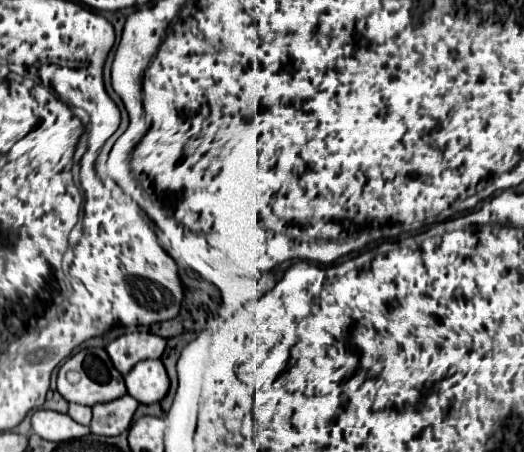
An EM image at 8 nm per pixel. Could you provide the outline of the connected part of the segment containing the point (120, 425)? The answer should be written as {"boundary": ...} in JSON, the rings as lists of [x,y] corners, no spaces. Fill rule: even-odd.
{"boundary":[[[124,394],[116,400],[110,400],[110,402],[94,404],[90,432],[100,434],[100,436],[122,434],[130,426],[136,408],[138,408],[138,400],[134,400],[130,394]]]}

